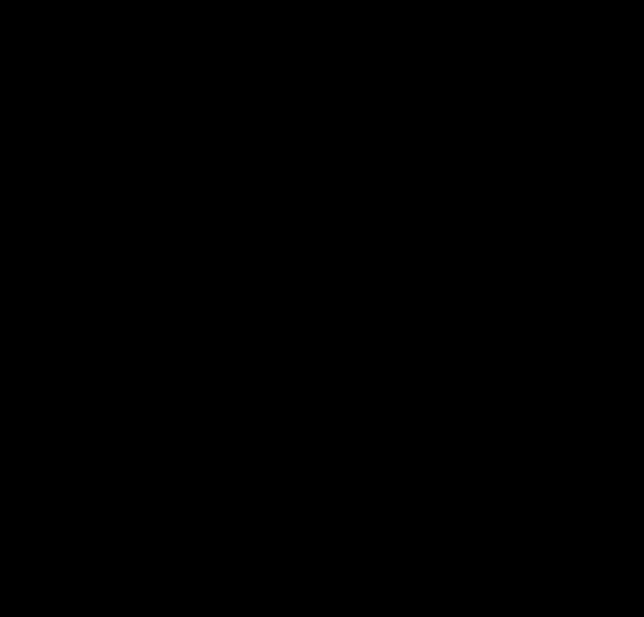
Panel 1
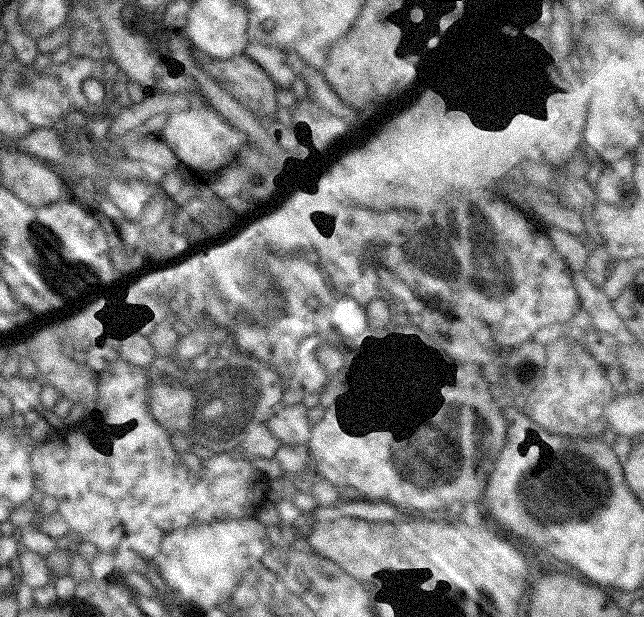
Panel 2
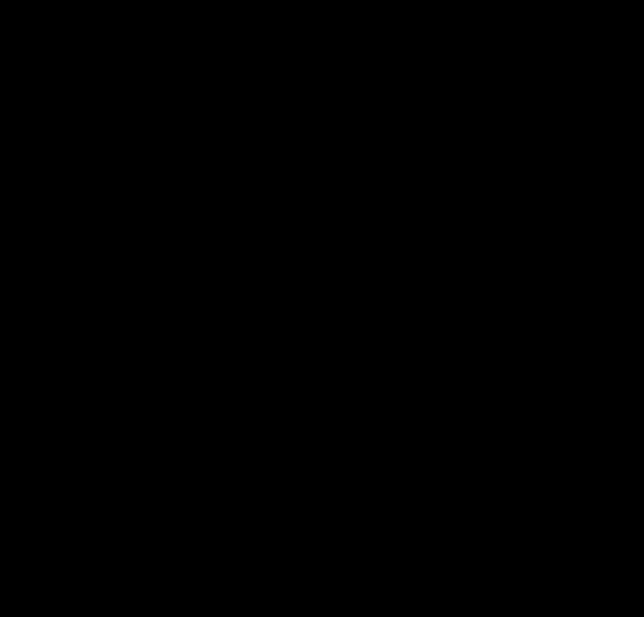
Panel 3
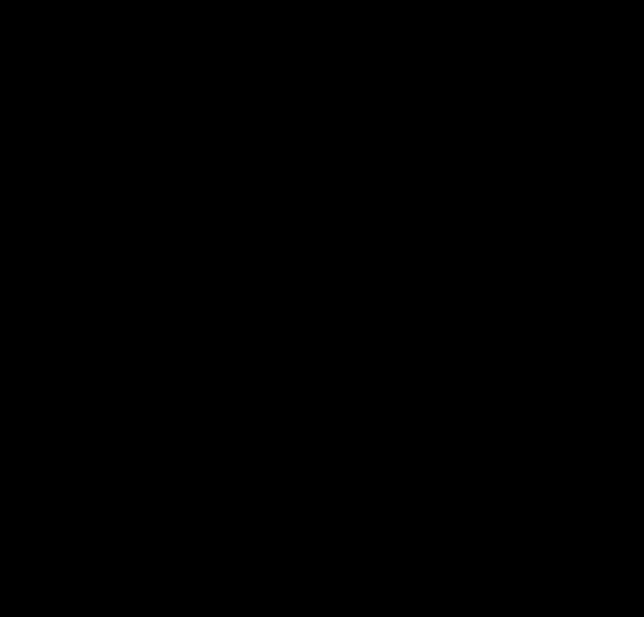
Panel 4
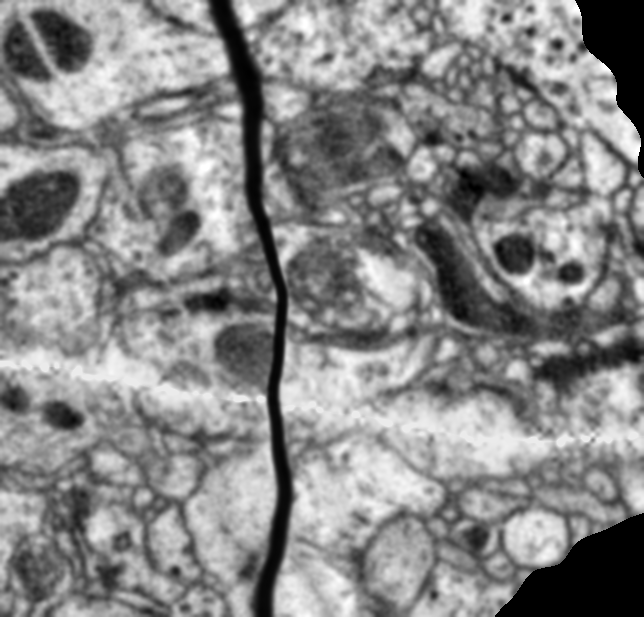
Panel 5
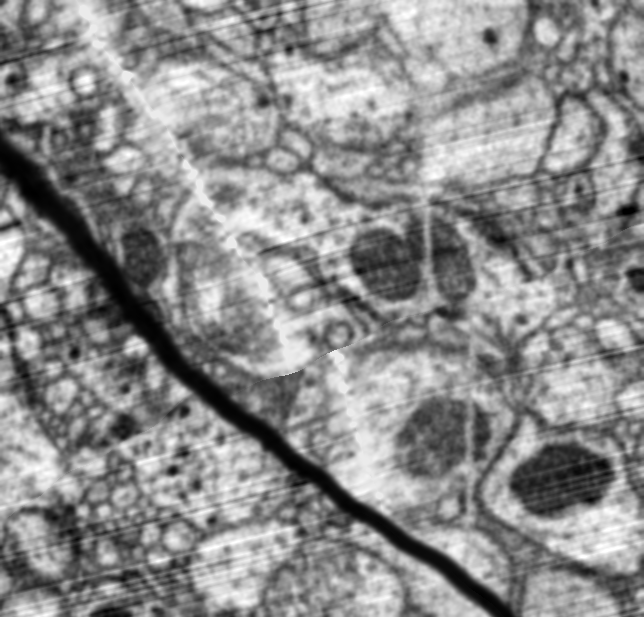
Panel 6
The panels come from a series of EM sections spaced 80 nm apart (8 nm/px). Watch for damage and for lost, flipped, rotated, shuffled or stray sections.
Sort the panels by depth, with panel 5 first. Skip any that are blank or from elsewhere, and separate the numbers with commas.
5, 6, 2

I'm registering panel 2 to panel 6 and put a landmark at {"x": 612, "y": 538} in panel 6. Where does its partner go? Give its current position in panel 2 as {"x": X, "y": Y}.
{"x": 612, "y": 548}

